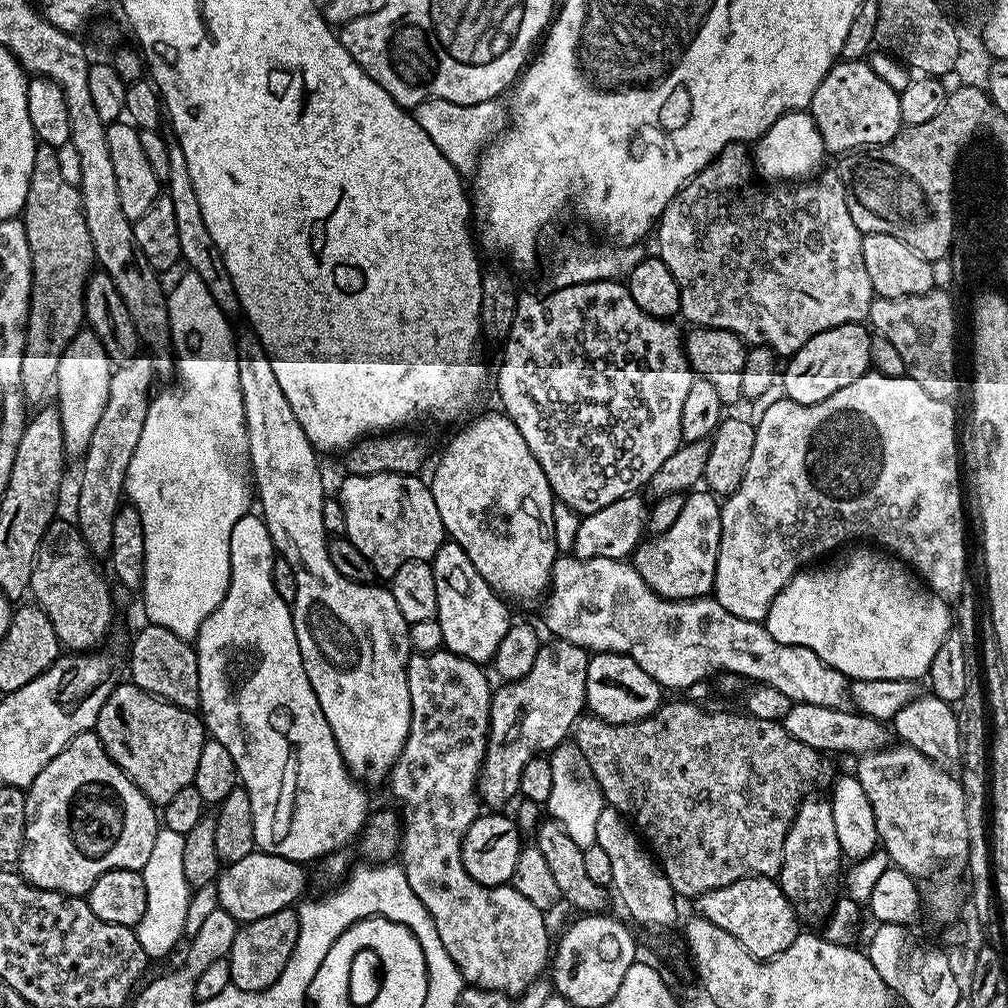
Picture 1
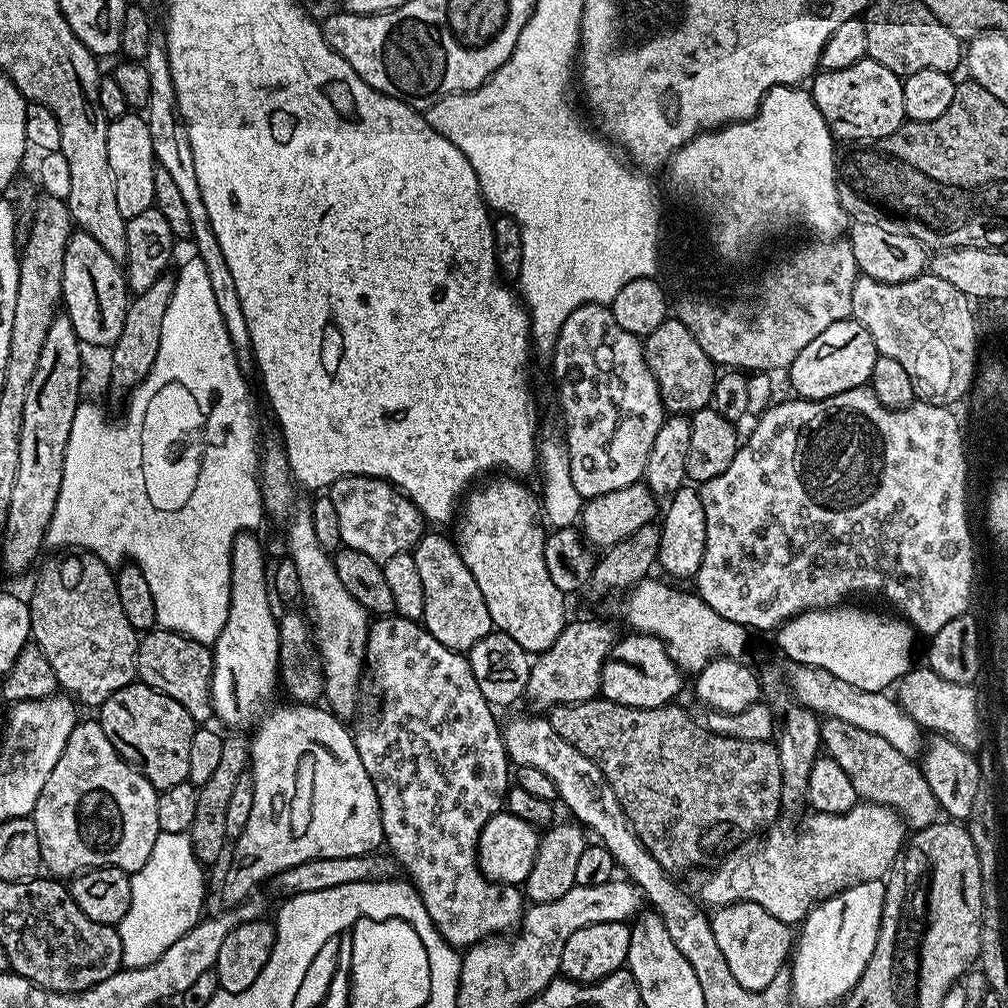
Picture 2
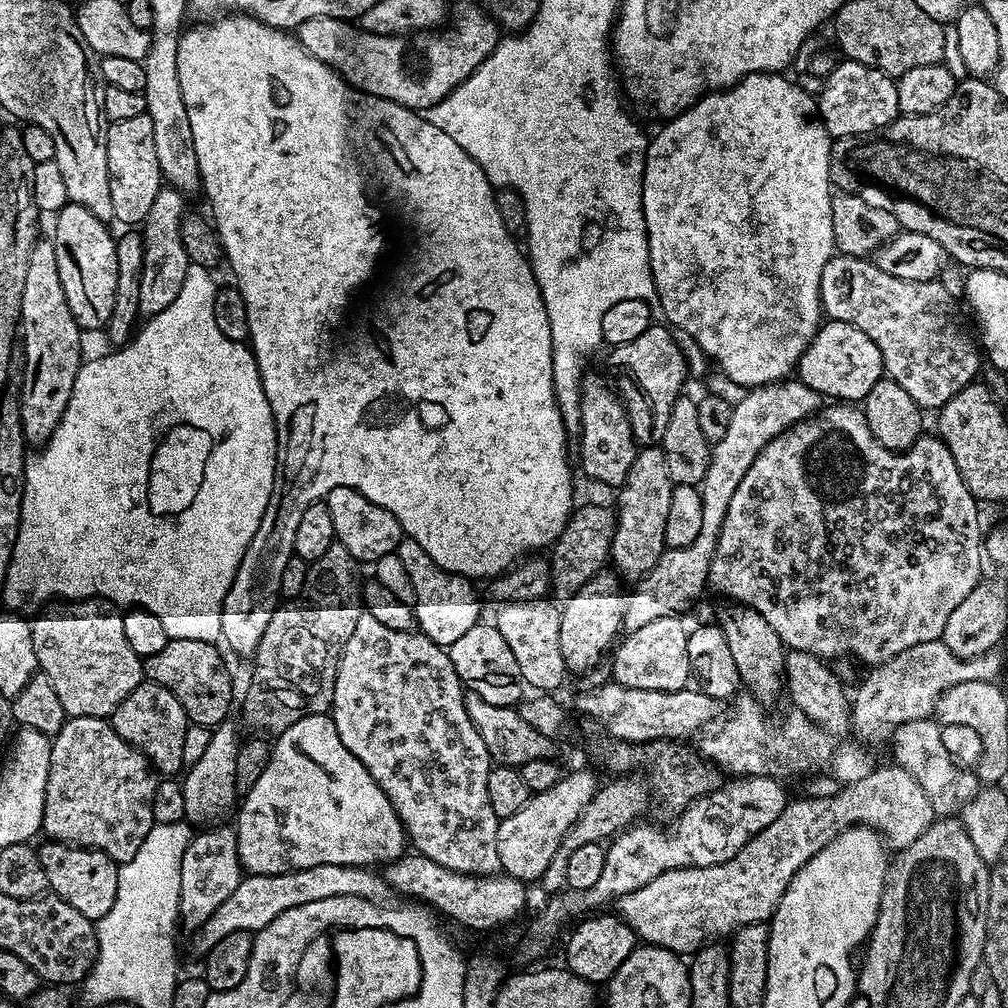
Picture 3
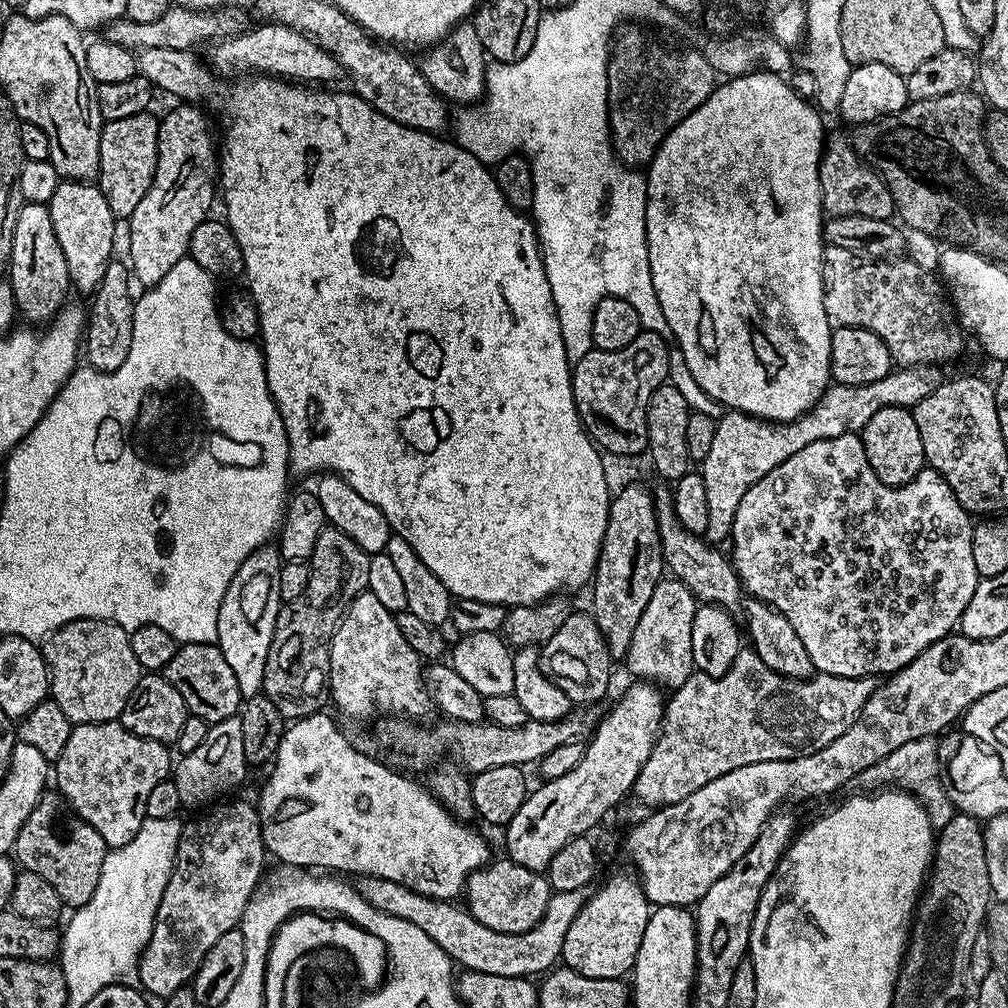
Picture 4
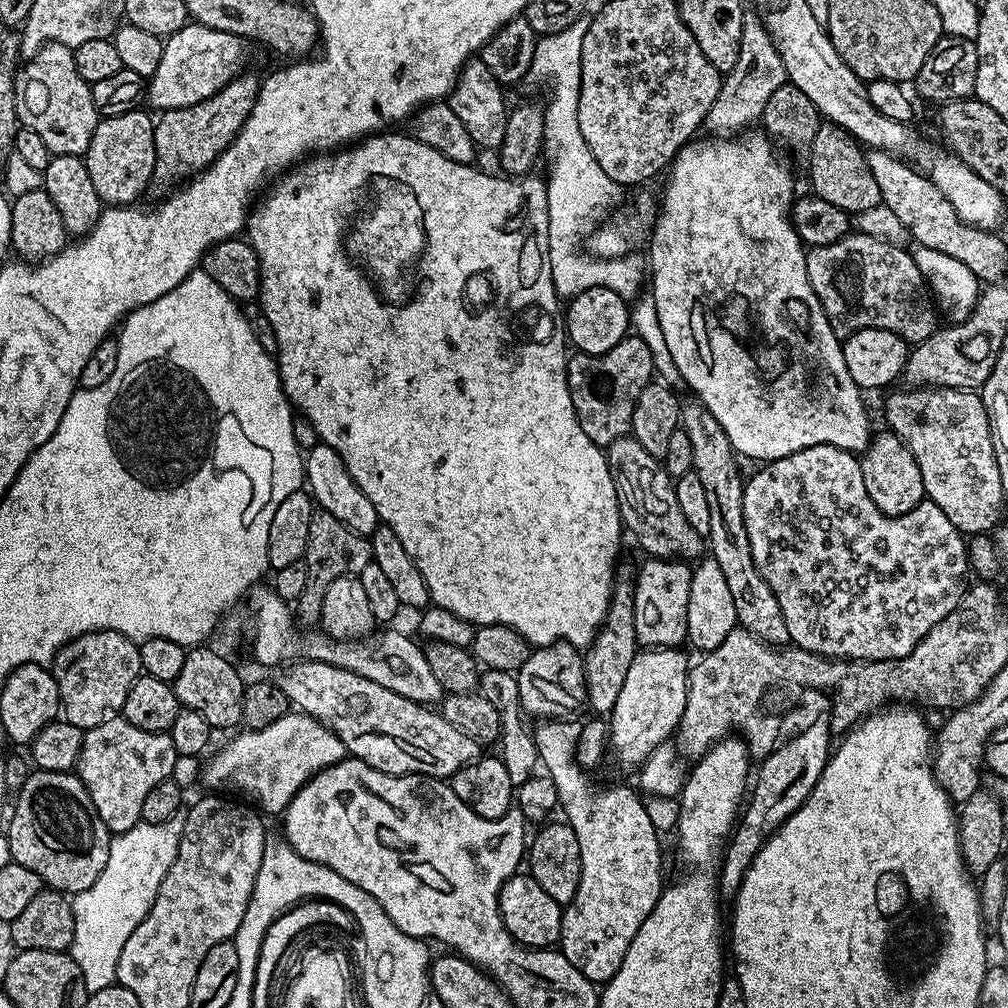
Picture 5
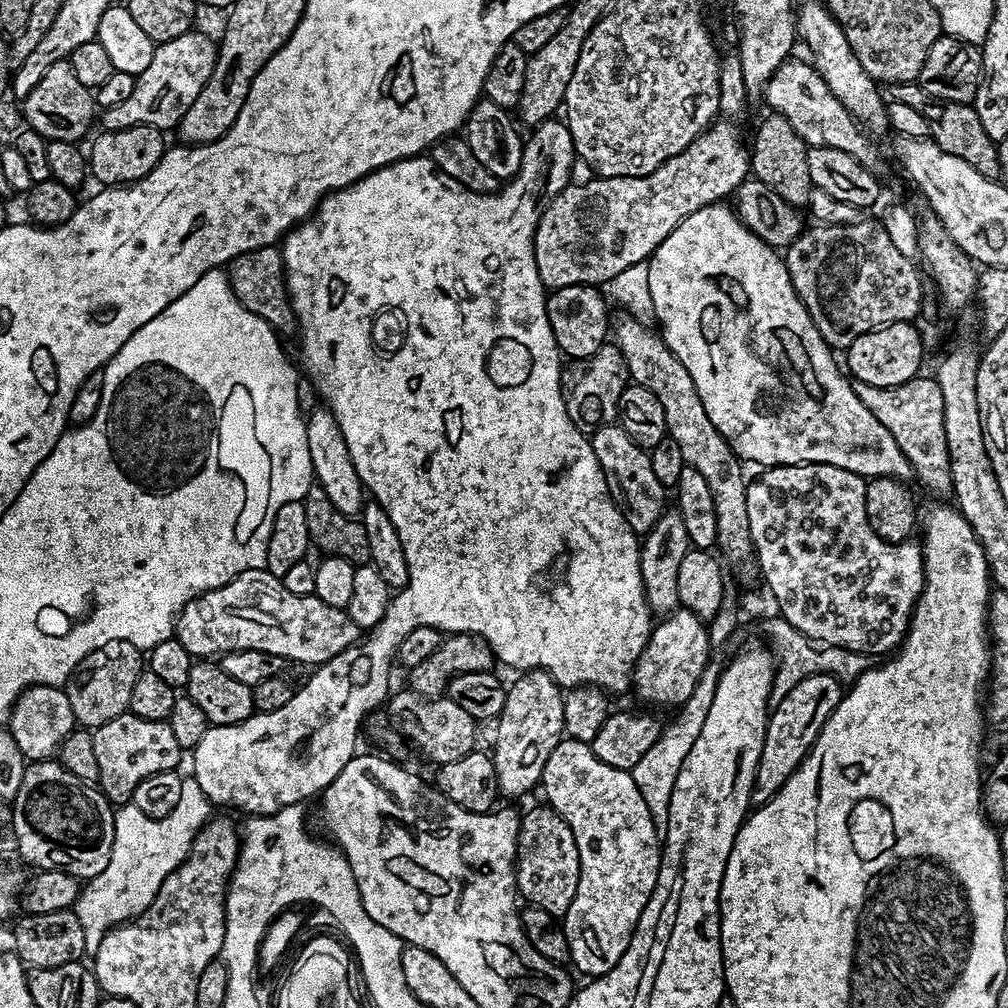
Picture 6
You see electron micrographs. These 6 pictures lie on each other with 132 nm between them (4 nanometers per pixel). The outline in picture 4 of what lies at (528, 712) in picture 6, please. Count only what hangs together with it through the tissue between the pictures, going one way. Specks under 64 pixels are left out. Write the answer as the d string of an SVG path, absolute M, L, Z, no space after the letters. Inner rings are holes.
M573 611L566 621L562 622L554 637L541 645L539 654L539 668L574 704L596 702L605 696L614 661L591 613Z

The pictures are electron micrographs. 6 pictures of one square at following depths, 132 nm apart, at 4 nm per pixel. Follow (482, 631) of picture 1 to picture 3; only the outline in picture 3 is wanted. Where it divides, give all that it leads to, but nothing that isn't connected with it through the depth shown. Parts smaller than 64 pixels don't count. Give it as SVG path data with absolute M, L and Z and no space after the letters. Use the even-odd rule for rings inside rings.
M401 539L398 555L402 558L402 566L406 566L406 574L410 574L410 582L414 586L414 611L419 631L435 644L449 646L478 623L481 619L480 600L472 589L475 588L473 581L466 576L439 568L430 558L430 554L426 554L426 550L422 550L422 546L418 546L418 542L413 540Z

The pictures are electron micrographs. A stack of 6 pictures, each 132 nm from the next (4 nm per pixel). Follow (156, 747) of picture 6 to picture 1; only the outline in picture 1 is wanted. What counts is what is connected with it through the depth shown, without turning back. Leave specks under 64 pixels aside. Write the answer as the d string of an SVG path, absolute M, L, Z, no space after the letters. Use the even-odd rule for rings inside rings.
M95 731L79 732L75 738L59 752L43 770L34 778L32 787L28 792L28 821L26 822L26 838L22 846L22 854L18 861L18 871L28 883L36 888L50 890L51 892L64 892L68 896L87 897L88 892L106 874L115 868L134 868L143 870L146 866L146 858L150 858L150 850L154 850L154 838L158 831L158 812L147 798L134 786L134 782L124 773L115 762L108 757L108 752L102 746L102 742L96 737Z

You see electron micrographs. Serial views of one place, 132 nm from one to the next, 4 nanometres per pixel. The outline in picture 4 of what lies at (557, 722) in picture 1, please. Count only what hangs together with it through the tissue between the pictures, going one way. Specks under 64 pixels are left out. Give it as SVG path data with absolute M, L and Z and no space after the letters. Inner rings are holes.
M900 366L888 372L886 378L882 378L878 382L869 384L832 382L829 383L828 389L821 394L812 409L799 416L798 419L787 422L769 422L760 420L757 416L748 416L745 412L725 411L716 420L710 454L706 454L706 458L702 461L702 475L706 482L706 503L710 518L706 533L708 543L720 546L723 545L723 540L725 543L731 537L734 514L738 514L738 502L742 502L742 498L746 498L746 490L750 490L750 486L754 486L754 482L766 478L766 474L770 474L770 470L782 466L782 462L786 462L786 458L798 454L798 450L806 450L806 446L810 446L810 442L838 438L847 432L857 434L863 432L866 422L870 422L870 418L874 418L874 414L878 414L878 410L882 410L886 406L898 406L909 410L915 408L918 402L922 402L922 398L926 398L940 385L942 382L940 372L941 369L936 366Z

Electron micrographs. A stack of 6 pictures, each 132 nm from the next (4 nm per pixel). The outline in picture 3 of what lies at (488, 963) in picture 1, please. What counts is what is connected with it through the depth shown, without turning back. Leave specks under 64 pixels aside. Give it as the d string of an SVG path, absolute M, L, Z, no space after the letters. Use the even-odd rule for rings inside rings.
M361 611L358 626L354 626L354 634L350 634L350 642L346 642L340 655L330 715L338 730L338 738L342 738L342 746L346 746L346 750L350 750L350 754L354 754L354 758L358 758L358 762L362 762L369 774L376 779L402 822L407 843L411 847L413 844L416 847L413 849L419 855L430 858L430 862L438 862L438 866L446 866L446 870L454 870L458 874L494 876L501 871L498 858L498 826L501 817L494 814L490 806L490 793L486 790L486 782L492 773L494 761L486 750L486 742L482 742L482 734L478 734L474 722L470 722L470 714L464 701L465 691L464 684L455 672L454 663L441 645L435 644L419 630L410 632L390 630L390 626L382 626L382 622L377 622L369 612Z

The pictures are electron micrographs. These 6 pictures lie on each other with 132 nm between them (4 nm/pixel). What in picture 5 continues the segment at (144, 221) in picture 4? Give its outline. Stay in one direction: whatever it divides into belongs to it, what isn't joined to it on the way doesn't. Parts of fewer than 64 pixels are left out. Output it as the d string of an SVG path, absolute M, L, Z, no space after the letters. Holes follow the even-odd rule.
M241 71L229 84L222 86L218 94L202 102L194 102L194 106L171 108L168 112L159 113L154 130L156 161L151 183L153 189L157 188L163 194L171 193L197 172L205 172L231 146L250 110L254 110L256 95L260 92L261 77L248 71Z

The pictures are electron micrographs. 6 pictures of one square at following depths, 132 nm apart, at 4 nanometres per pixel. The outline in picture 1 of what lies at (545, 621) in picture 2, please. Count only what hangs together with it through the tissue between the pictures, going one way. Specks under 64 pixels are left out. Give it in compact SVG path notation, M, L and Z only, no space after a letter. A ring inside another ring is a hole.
M495 411L477 420L469 419L469 424L445 446L432 472L430 487L447 539L466 550L470 562L474 562L474 570L478 570L478 574L482 574L482 578L486 578L488 585L505 601L513 605L532 604L547 593L558 555L554 534L554 497L542 466L538 466L538 458L530 454L530 446L526 446L526 438L522 438L522 430L518 430L503 411Z

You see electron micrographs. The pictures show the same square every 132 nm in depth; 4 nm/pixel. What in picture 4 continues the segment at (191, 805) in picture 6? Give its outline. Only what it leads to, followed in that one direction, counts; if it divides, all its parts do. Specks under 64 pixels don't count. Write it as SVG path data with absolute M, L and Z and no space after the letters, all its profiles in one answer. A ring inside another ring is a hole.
M175 816L170 818L147 818L142 822L138 834L126 842L126 846L108 851L102 862L102 874L98 878L98 890L94 898L71 913L68 925L62 928L61 948L58 953L58 966L64 972L67 990L71 999L83 1002L94 998L98 990L111 984L131 985L137 979L140 955L150 942L154 930L154 918L158 914L158 902L170 882L170 874L176 857L176 847L180 841L182 824Z

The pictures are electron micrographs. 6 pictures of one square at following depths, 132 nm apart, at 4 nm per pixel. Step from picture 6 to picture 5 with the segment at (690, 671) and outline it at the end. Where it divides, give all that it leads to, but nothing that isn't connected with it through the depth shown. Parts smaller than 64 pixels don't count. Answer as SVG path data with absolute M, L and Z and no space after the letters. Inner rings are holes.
M644 648L637 651L634 662L630 662L630 671L626 674L626 679L622 685L621 692L618 693L618 702L614 702L612 711L610 713L610 723L608 725L608 739L610 741L611 755L616 755L616 760L624 768L639 769L642 764L647 761L651 752L660 744L665 743L675 733L680 726L680 719L682 718L682 710L686 710L686 694L688 693L688 674L690 671L690 660L683 656L683 651L680 648Z

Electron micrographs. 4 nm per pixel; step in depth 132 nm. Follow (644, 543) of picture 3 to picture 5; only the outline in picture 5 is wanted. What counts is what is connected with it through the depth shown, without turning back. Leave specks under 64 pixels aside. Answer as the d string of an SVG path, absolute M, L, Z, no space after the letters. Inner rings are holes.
M621 563L616 569L616 579L612 585L612 597L608 613L596 636L583 653L585 694L587 707L592 707L596 714L611 713L614 702L618 702L618 693L630 671L630 662L634 662L638 645L634 630L634 596L636 594L636 578L634 568Z

